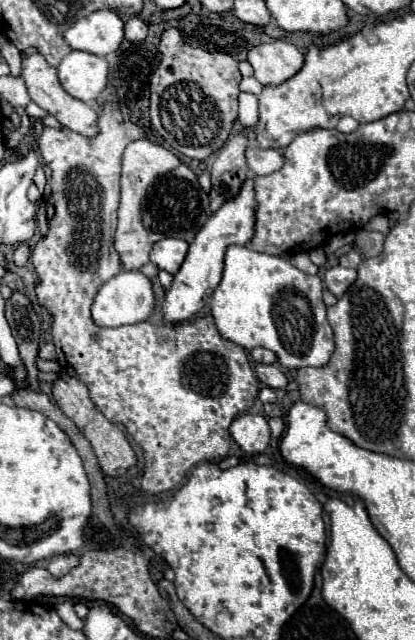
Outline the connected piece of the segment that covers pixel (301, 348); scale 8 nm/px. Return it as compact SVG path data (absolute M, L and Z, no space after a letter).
M231 245L227 249L223 279L211 297L211 313L223 339L243 347L245 351L265 347L277 355L285 369L323 367L329 363L335 349L333 329L327 321L327 307L323 303L323 281L317 275L299 271L287 259L257 253L247 247Z

